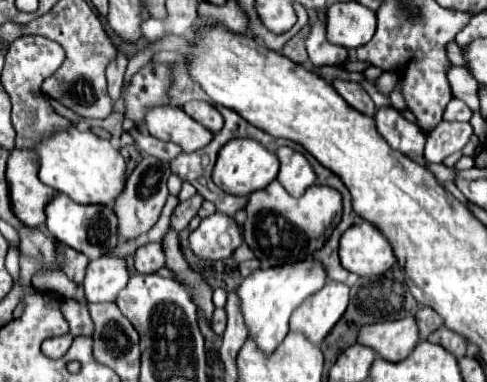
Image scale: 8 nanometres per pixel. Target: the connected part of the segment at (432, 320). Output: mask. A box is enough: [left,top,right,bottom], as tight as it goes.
[415,307,443,341]

